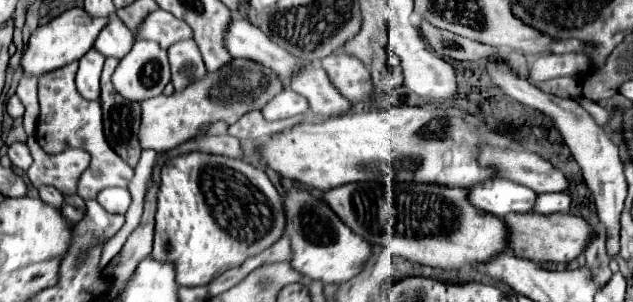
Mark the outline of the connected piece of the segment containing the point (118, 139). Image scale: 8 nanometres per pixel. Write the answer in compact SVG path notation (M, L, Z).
M106 57L104 71L102 71L102 113L104 113L104 135L110 147L130 165L136 167L140 159L138 147L138 127L140 127L140 103L122 99L112 87L112 73L118 65L118 59Z

